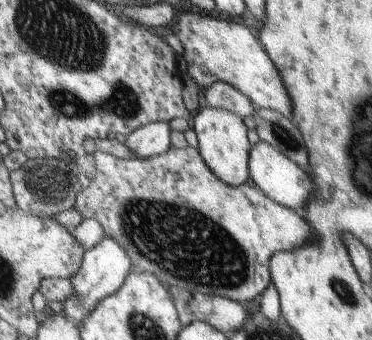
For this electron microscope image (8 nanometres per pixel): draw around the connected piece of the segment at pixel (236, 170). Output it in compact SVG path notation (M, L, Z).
M205 107L194 113L192 127L198 135L198 150L220 180L230 186L242 186L251 182L250 151L252 146L249 143L247 127L242 117L227 110Z

